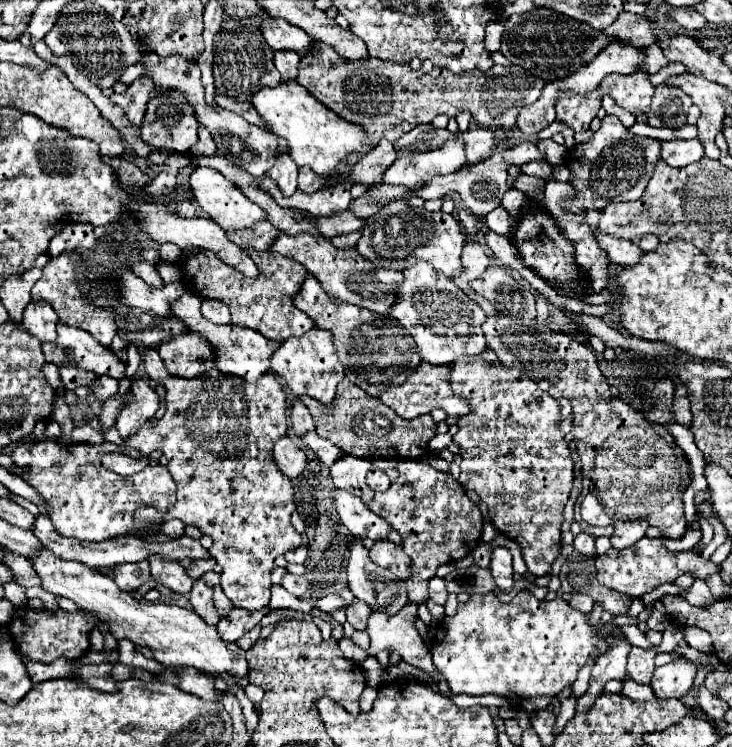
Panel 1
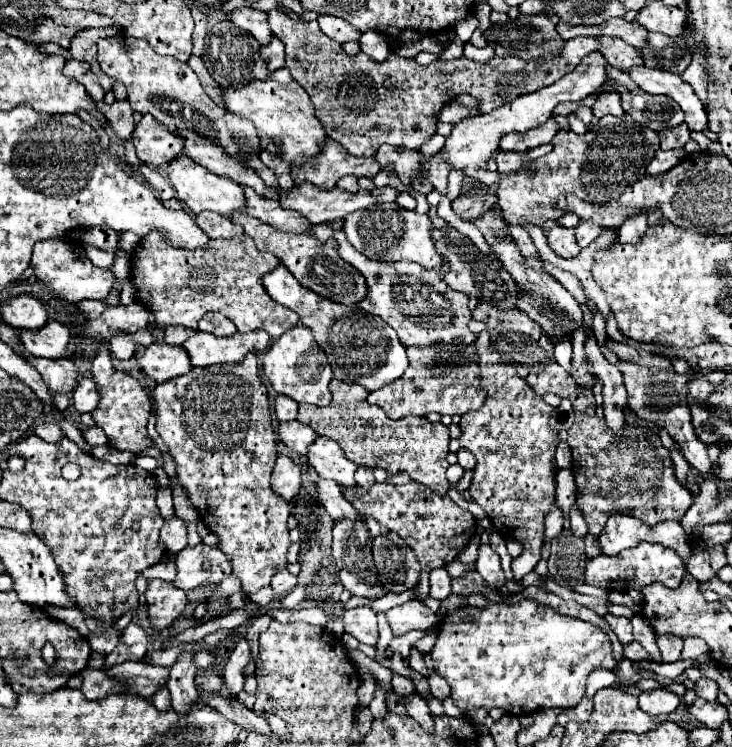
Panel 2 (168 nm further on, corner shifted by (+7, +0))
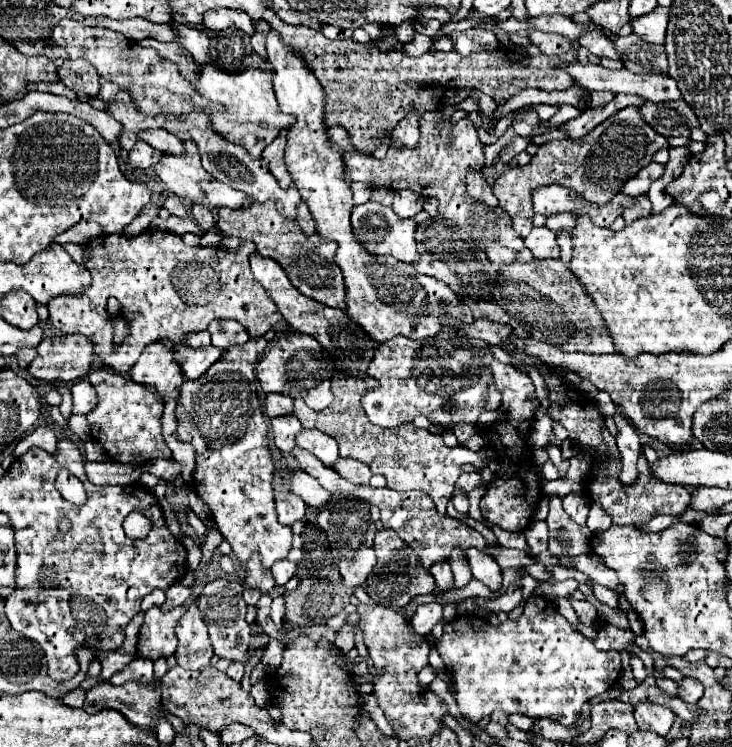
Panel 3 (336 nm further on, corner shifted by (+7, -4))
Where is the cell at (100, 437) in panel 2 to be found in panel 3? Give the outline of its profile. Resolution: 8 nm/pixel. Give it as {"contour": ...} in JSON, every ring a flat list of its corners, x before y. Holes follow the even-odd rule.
{"contour":[[89,441,89,443,85,443,85,459,101,463,101,461,107,461,107,453,101,451,97,441]]}

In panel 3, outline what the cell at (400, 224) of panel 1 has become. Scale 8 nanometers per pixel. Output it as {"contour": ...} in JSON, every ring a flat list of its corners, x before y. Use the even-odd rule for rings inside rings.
{"contour":[[365,203,365,205,355,205,353,215,353,233,355,239,373,255,393,255,399,261,413,263,419,259,417,253,417,241,415,241,415,221,413,219,399,219,391,207,379,205,379,203]]}

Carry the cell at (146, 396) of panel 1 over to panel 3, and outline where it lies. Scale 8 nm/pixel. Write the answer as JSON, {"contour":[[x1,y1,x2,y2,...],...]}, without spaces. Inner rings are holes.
{"contour":[[97,369,87,379,99,397,97,407,87,415,87,423,93,439,101,443,103,451,113,461,139,467,153,459,171,459,171,449,165,445,161,435,163,401,151,389,131,379,125,381,121,375,107,369]]}

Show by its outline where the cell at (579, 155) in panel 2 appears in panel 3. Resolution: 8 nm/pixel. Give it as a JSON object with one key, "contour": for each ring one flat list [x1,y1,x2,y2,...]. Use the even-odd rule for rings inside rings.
{"contour":[[637,107,621,109,619,113,605,119,591,133,575,141,549,141,539,145,537,155,525,167,509,167,501,173,501,177,493,185,493,193,499,199,499,207,505,209,513,219,513,229,527,237,533,224,533,207,531,207,531,191,541,185,563,185,579,193,591,203,605,205,613,199,623,183,633,177,641,167,651,163,655,151,667,147,667,139,653,131,651,125,645,123]]}

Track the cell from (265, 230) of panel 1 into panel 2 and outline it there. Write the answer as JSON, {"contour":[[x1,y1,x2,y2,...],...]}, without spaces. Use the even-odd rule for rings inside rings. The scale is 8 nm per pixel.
{"contour":[[205,211,205,213,197,215,195,221,211,239,229,239,233,235,245,235,241,225,237,225,229,217,221,217,217,213]]}

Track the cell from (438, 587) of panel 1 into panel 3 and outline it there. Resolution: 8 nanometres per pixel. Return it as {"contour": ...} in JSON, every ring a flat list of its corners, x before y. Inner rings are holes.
{"contour":[[437,561,429,571,435,577,439,589,449,589,453,585,453,573,449,567,449,561]]}

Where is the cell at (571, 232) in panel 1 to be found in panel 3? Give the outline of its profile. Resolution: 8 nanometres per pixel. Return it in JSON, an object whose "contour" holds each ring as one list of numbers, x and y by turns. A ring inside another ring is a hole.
{"contour":[[533,227,529,237,525,237,525,245,533,253,535,259,559,259,557,235,547,227]]}

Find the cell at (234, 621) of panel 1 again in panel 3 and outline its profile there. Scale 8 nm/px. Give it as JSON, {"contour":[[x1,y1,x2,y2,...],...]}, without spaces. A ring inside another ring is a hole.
{"contour":[[133,659,125,669,117,671,111,679,107,679,107,683,111,685,123,685,127,681,151,681,151,659]]}

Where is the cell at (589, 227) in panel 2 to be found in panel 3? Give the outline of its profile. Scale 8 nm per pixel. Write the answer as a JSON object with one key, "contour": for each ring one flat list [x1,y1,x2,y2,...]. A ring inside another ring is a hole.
{"contour":[[559,213,559,215,553,215,553,217,547,217,545,221,545,227,551,229,551,231,571,231,575,227,575,215,573,213]]}

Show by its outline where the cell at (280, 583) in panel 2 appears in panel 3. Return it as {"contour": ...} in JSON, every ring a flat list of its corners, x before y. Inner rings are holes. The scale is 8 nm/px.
{"contour":[[281,559,277,563,273,563,273,575,275,575,275,581,279,587,283,587,291,577,295,577,297,573,297,563,289,561,289,559]]}

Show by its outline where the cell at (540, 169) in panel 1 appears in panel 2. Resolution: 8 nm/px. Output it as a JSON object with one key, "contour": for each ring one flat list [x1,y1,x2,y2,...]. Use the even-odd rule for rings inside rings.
{"contour":[[497,151,495,161,497,161,497,169,499,169,501,173,521,171,523,165,525,165,523,155,519,155,519,153,509,153,509,151]]}

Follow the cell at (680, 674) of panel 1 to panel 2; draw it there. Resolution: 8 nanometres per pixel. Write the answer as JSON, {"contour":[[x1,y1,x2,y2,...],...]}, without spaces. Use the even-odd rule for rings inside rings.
{"contour":[[661,687,661,689,653,689,653,691,643,691,639,695,639,707,645,709,649,715,659,715,659,713,671,713,679,707,681,697,675,695,673,691]]}

